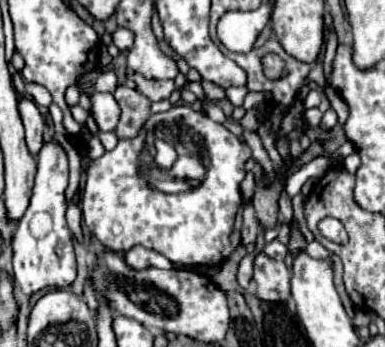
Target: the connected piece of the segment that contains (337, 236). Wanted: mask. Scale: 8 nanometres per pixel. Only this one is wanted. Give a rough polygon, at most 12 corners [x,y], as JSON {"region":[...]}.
{"region":[[324,218],[320,230],[336,244],[346,244],[348,234],[336,218]]}

